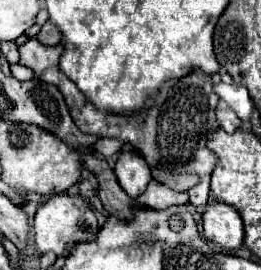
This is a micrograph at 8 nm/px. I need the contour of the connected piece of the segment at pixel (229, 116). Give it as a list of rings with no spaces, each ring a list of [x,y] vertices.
[[[219,100],[215,114],[217,114],[219,126],[221,126],[225,132],[235,132],[235,130],[241,128],[241,124],[243,124],[243,122],[237,118],[237,114],[235,114],[223,100]]]

